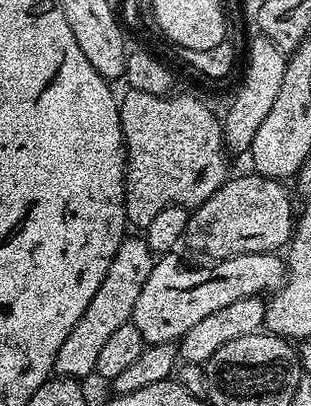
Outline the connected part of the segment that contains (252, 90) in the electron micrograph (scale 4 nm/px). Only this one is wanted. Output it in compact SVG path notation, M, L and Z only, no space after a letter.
M258 35L255 38L246 53L246 74L242 77L242 86L235 91L234 98L226 109L226 117L224 113L221 118L222 137L231 154L245 154L249 150L252 139L256 139L256 131L260 131L260 123L264 123L268 110L272 108L276 94L280 91L280 83L284 83L287 54L280 52L267 37Z

